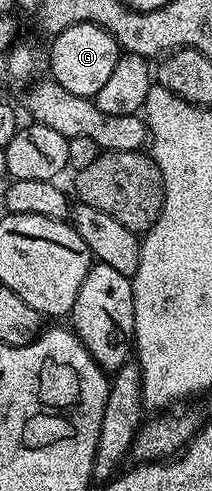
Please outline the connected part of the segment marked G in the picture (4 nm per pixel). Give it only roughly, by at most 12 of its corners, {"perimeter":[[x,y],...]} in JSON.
{"perimeter":[[75,23],[50,43],[50,78],[91,99],[109,81],[118,41]]}

